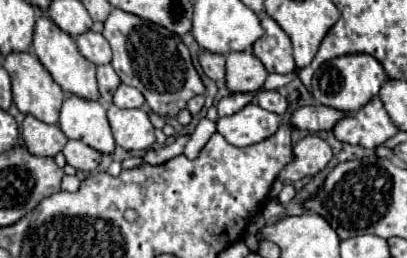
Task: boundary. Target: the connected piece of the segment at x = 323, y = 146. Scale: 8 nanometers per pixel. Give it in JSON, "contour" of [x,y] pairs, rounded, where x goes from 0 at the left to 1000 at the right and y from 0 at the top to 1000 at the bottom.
{"contour":[[[752,523],[722,562],[722,616],[688,663],[693,709],[717,709],[786,671],[816,616],[811,562],[781,523]]]}

